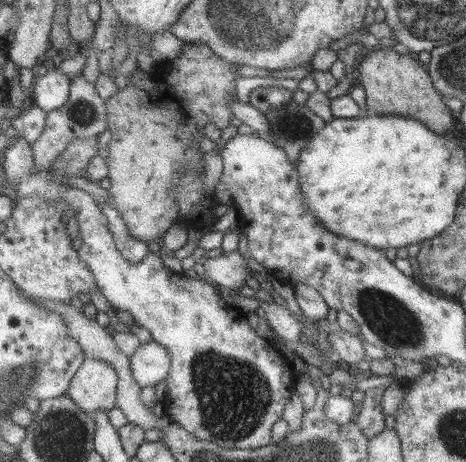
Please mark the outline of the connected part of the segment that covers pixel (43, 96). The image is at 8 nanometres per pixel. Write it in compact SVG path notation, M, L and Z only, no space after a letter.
M54 69L43 76L34 77L29 102L35 102L45 112L63 106L69 94L69 82L67 76Z

